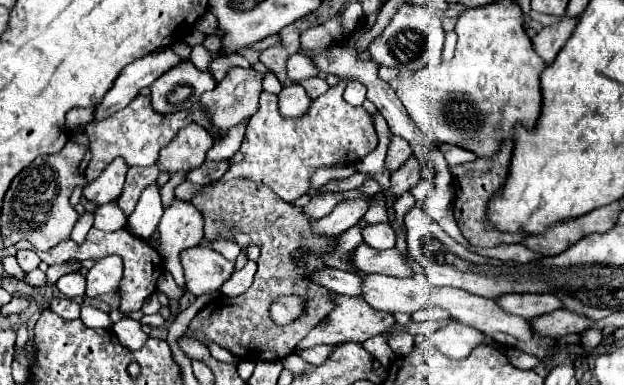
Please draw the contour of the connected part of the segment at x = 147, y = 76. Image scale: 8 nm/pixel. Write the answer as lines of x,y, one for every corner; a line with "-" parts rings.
169,47
153,51
151,55
145,55
143,59
135,59
135,63
127,65
119,79
115,79
111,91
103,97
103,101
95,109
95,119
105,119
107,115
125,109
143,87
149,87
159,75
169,71
173,65
177,65
179,59

